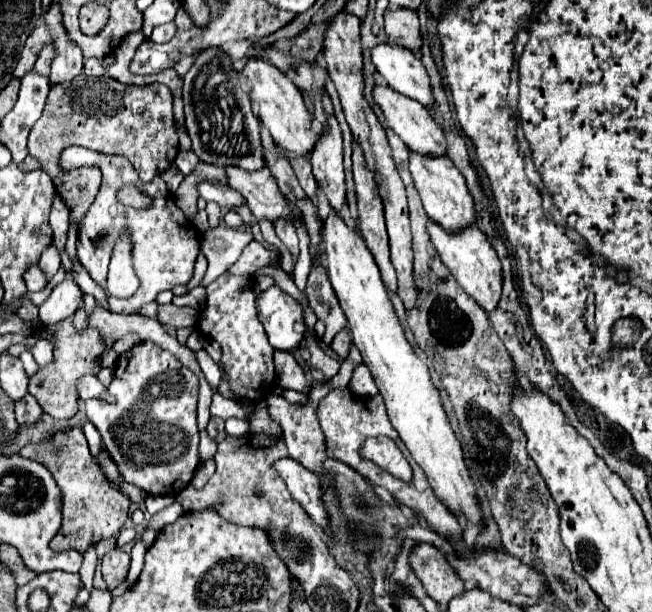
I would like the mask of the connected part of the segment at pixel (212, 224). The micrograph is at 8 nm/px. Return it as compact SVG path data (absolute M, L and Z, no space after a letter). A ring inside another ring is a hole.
M207 202L205 211L208 215L208 223L210 228L216 228L219 225L221 217L221 208L217 203Z

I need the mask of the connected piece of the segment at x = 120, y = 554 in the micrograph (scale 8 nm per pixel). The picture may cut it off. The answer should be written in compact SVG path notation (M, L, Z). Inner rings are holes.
M112 549L102 557L102 577L106 587L112 591L116 589L128 575L130 569L130 555L122 549Z

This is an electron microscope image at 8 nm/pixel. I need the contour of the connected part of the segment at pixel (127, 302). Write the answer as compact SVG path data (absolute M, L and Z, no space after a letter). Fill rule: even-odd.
M68 147L68 151L64 151L64 155L60 157L60 167L64 167L66 171L82 167L82 165L98 165L102 169L100 191L98 191L94 203L90 205L88 213L84 215L84 219L78 225L78 243L76 243L80 263L84 265L84 269L90 273L90 277L100 287L106 285L108 263L110 263L114 239L118 239L120 231L124 231L124 229L132 231L132 235L134 235L132 261L134 261L136 275L140 277L140 287L128 299L116 299L116 297L108 295L110 311L126 313L126 315L136 313L142 305L152 303L160 291L172 289L176 285L186 285L194 275L194 263L200 253L200 233L194 227L194 223L190 219L186 219L186 215L176 207L174 195L168 191L166 183L160 177L152 179L152 183L140 183L136 169L124 157L98 155L96 151L88 151L82 147ZM124 183L144 187L146 195L152 197L152 207L150 209L134 209L134 207L126 207L126 205L118 203L116 191Z

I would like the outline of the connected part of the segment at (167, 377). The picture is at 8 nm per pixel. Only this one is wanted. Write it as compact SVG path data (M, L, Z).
M142 341L118 357L116 373L108 387L116 403L108 405L90 399L86 401L86 411L126 483L150 495L176 495L190 483L200 463L196 425L198 387L198 375L152 341Z

